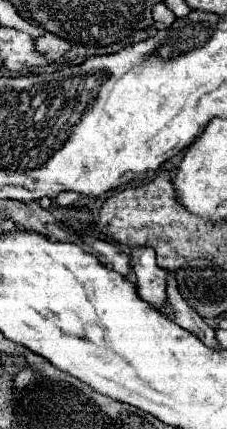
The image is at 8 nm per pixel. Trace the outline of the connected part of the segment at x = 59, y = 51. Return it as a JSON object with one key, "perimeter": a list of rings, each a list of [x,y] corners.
{"perimeter":[[[47,32],[43,38],[37,38],[35,44],[37,44],[39,52],[43,52],[43,54],[45,54],[47,58],[51,58],[51,60],[61,58],[61,56],[71,48],[71,42],[63,40],[63,38],[57,36],[57,34],[51,34],[51,32]]]}

